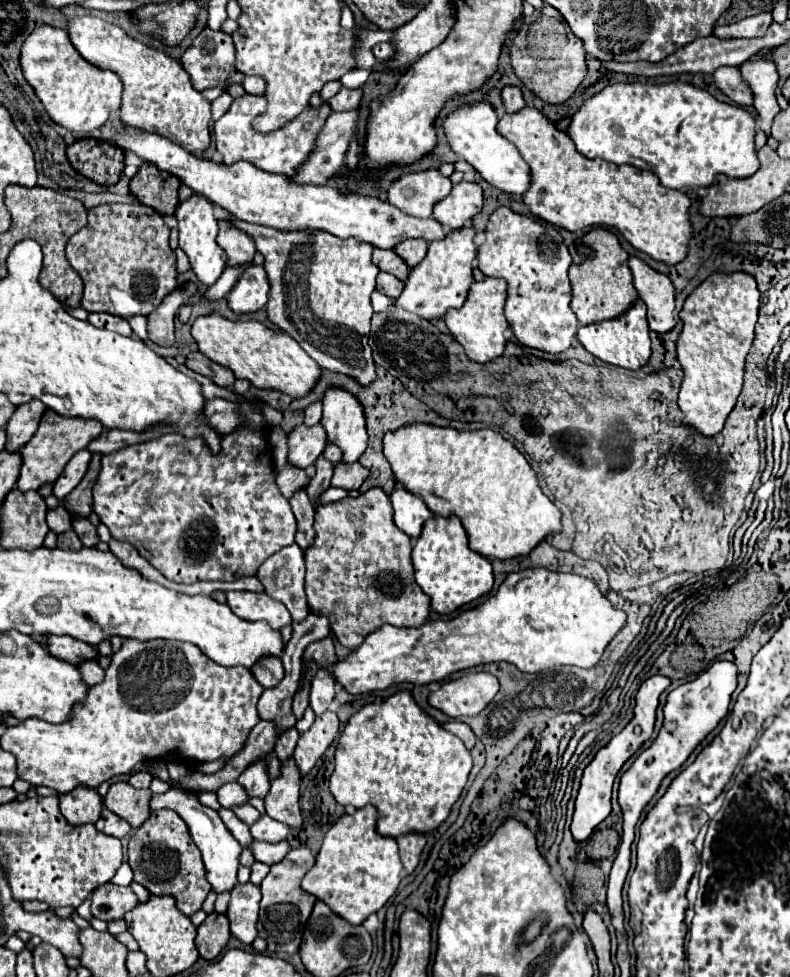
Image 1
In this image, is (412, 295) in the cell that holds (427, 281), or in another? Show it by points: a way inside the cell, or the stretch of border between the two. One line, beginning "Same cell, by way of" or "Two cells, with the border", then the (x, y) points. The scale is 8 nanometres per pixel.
Same cell, by way of (421, 295)

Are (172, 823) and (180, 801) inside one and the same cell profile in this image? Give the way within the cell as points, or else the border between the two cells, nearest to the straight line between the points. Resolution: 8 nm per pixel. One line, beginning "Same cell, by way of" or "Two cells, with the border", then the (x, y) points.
Two cells, with the border (151, 811), (161, 809), (173, 810), (188, 825), (190, 836), (202, 855), (206, 880), (210, 883), (211, 889)

